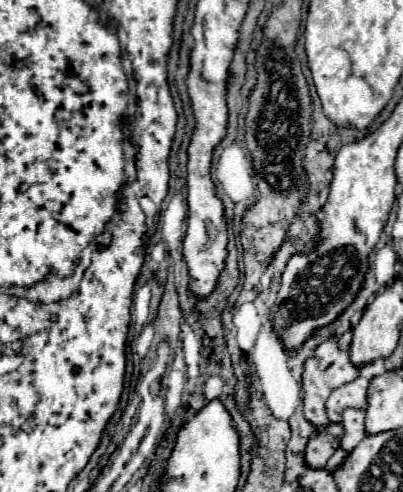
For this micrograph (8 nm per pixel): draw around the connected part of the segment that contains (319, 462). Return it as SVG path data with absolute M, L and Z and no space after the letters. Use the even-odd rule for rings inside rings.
M330 423L324 429L316 431L316 435L312 435L312 439L308 441L308 447L304 449L304 463L308 463L310 469L324 469L326 461L340 447L342 435L344 429L336 423Z

